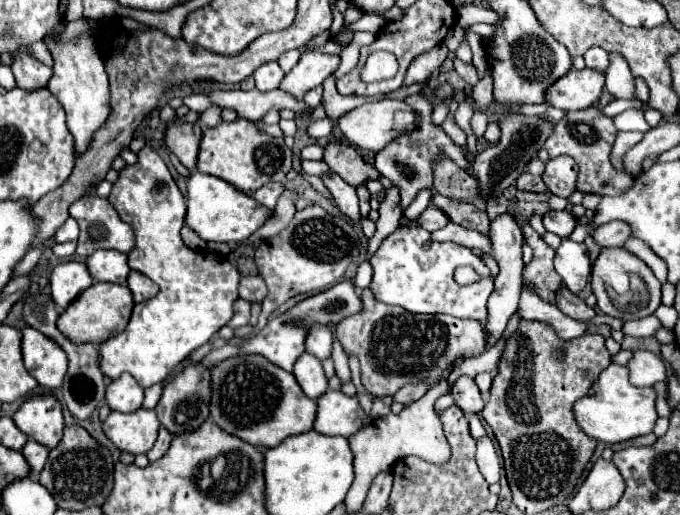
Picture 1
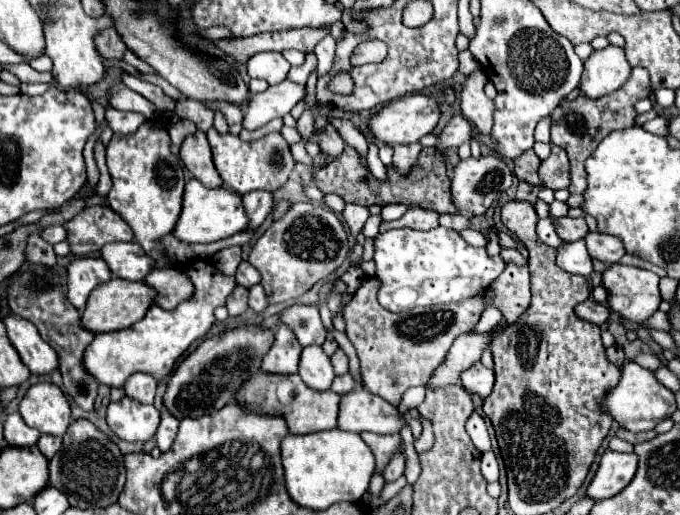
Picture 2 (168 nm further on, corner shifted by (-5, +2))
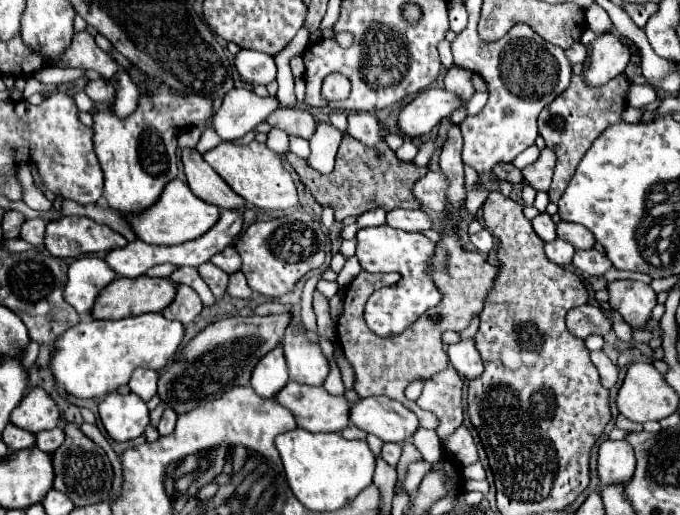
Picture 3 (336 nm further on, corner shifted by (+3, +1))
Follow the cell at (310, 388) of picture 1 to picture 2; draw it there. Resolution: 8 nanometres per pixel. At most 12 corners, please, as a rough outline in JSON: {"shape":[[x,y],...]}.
{"shape":[[305,346],[301,380],[325,392],[333,384],[333,366],[321,346]]}

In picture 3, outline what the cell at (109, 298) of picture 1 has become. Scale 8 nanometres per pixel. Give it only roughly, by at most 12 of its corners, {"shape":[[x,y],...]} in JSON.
{"shape":[[117,277],[101,291],[95,319],[161,313],[175,283]]}

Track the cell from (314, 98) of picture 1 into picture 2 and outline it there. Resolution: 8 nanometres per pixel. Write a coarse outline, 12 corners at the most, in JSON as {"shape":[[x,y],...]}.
{"shape":[[328,34],[314,48],[318,76],[333,66],[336,41]]}

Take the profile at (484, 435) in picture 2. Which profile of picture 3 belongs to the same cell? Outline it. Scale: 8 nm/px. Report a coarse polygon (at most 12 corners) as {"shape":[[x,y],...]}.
{"shape":[[463,425],[449,439],[445,451],[461,467],[477,463],[475,443]]}

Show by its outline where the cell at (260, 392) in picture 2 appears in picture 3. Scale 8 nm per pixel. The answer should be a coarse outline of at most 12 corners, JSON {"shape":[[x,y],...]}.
{"shape":[[293,381],[275,397],[311,433],[349,425],[349,401]]}

